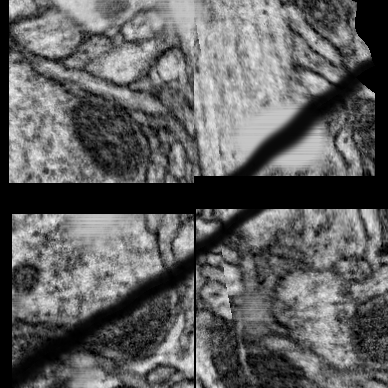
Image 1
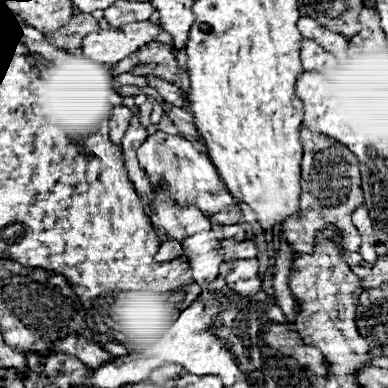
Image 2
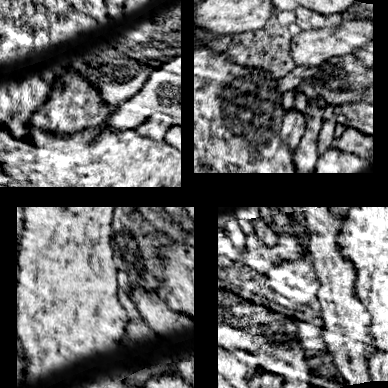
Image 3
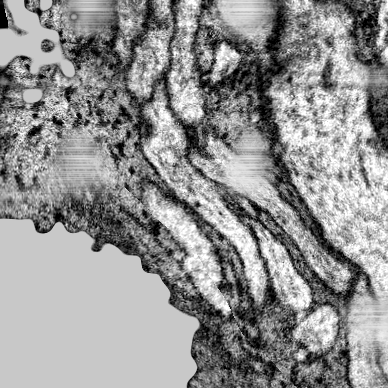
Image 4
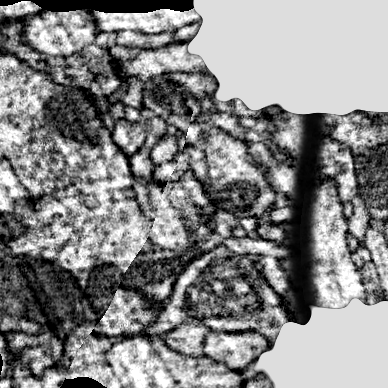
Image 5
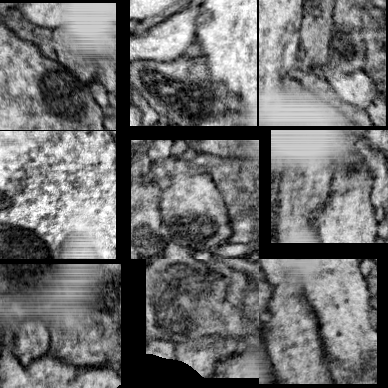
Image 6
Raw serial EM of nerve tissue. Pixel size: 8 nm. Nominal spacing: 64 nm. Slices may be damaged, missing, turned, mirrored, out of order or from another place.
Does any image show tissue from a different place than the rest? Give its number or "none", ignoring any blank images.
4

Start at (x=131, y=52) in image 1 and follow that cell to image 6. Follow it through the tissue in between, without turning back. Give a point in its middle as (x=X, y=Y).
(x=164, y=43)

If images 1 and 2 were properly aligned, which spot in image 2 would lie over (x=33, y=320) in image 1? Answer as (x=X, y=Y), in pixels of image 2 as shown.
(x=22, y=270)

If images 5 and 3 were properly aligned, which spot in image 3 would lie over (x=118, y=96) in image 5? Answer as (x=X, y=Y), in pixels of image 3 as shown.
(x=291, y=77)

